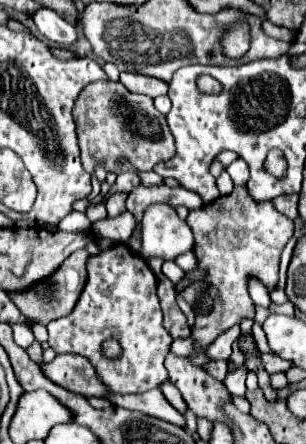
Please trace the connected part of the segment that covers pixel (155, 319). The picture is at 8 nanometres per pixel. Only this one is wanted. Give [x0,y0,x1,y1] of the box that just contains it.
[46,244,172,394]

